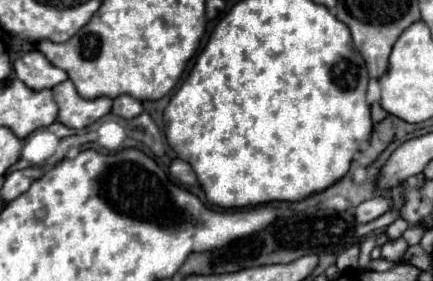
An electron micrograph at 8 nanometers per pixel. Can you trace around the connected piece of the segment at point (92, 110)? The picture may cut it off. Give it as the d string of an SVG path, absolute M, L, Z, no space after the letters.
M70 80L54 86L52 94L58 104L58 120L68 128L86 128L106 116L112 108L112 100L106 96L96 100L80 98Z

